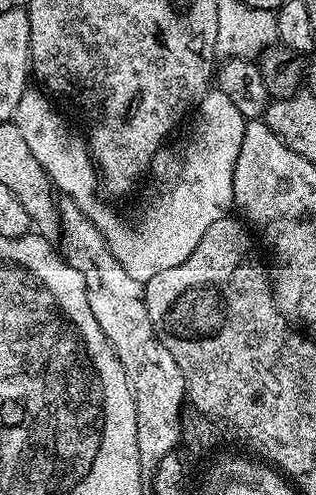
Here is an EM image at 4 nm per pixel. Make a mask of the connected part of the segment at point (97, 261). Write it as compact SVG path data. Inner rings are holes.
M62 197L56 206L61 256L84 275L88 307L92 307L92 315L96 315L96 323L100 323L100 331L104 331L108 343L114 348L120 367L124 367L136 407L136 451L140 467L143 474L152 475L160 459L175 452L182 441L182 404L185 406L188 401L184 375L180 375L176 359L172 359L168 347L160 343L152 327L152 319L148 319L143 282L132 279L132 275L116 263L116 255L112 255L100 231L96 231L88 215L84 215L72 199Z

